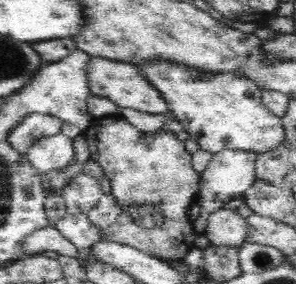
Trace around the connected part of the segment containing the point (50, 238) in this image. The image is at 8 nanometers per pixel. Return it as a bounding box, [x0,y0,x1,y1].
[19,225,80,258]

